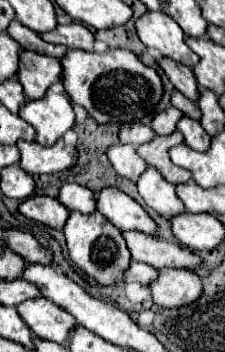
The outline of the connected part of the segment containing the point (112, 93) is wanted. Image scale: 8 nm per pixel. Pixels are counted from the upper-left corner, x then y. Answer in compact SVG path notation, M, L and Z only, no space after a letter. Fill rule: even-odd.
M67 49L67 53L61 57L61 65L61 83L69 99L83 105L97 123L125 123L153 115L163 95L163 85L157 71L143 65L139 57L127 49L109 49L105 53Z

